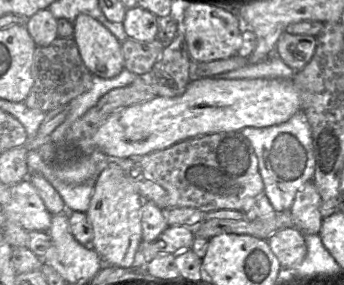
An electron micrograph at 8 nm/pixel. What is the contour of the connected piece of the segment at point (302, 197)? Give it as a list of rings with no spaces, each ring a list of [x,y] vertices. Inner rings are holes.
[[[312,180],[296,193],[290,212],[294,227],[304,235],[319,234],[322,225],[321,196]]]

